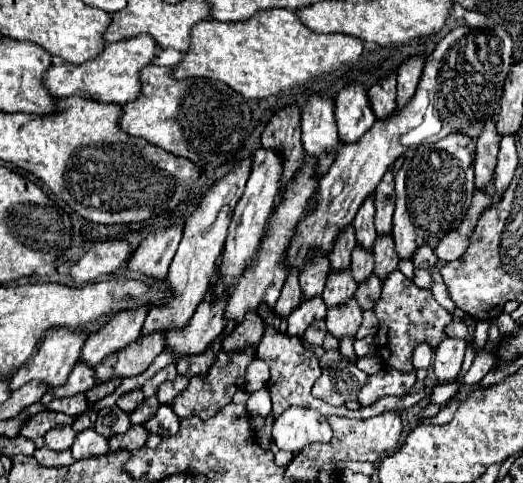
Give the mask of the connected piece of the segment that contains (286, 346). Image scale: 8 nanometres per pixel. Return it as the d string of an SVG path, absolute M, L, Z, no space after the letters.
M265 328L265 334L261 338L261 342L257 344L257 358L265 360L271 368L271 378L267 382L269 392L271 392L271 400L273 400L273 418L279 418L289 406L303 406L303 408L313 408L317 412L323 412L323 416L340 416L350 419L367 419L379 415L387 410L405 410L418 403L421 399L431 395L432 388L425 388L414 394L407 394L401 397L384 397L371 406L361 407L359 410L349 410L346 406L329 406L323 400L317 400L311 396L311 386L315 384L315 380L321 376L321 368L319 368L319 360L313 352L309 352L301 338L297 336L287 336L287 334L279 334L275 332L275 328Z

